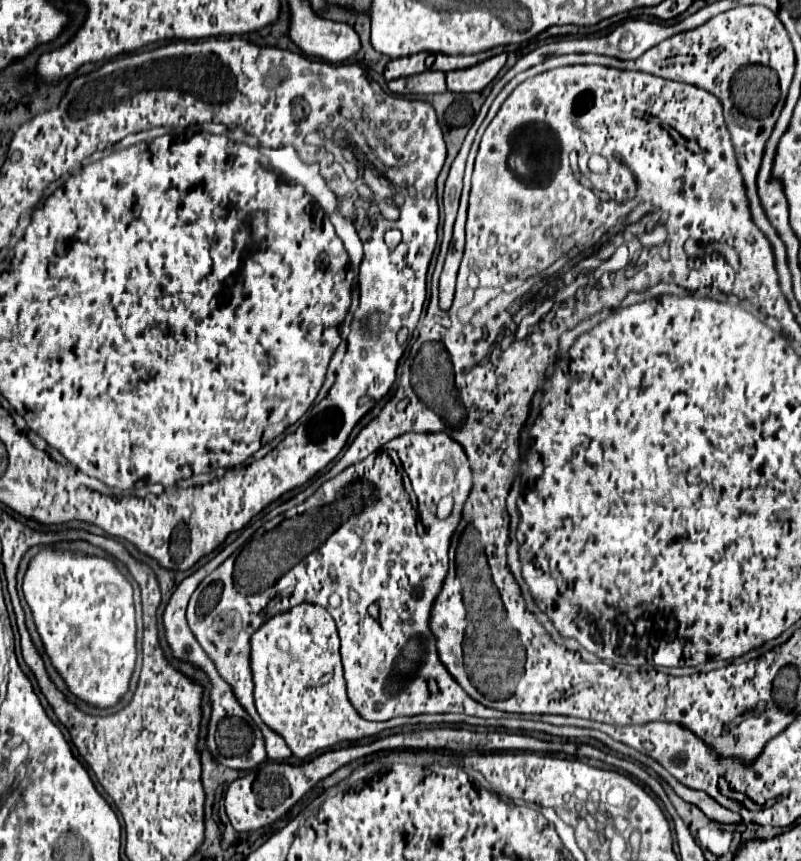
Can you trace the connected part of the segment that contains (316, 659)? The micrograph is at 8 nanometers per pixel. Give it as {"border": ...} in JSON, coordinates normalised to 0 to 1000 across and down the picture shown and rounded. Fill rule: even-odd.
{"border":[[[375,700],[365,705],[362,710],[347,712],[345,717],[335,719],[315,738],[312,763],[315,763],[315,793],[317,793],[320,826],[325,835],[357,861],[357,865],[365,870],[365,877],[372,882],[382,882],[392,877],[395,872],[409,870],[427,861],[449,861],[452,856],[472,854],[479,847],[517,842],[517,840],[584,840],[584,842],[607,842],[607,844],[632,844],[632,847],[644,847],[644,849],[677,849],[684,854],[709,856],[709,858],[742,856],[757,868],[762,868],[764,872],[772,872],[816,893],[841,916],[846,926],[851,926],[861,935],[869,935],[884,951],[904,956],[904,958],[916,958],[926,954],[921,944],[904,940],[879,919],[866,919],[866,916],[856,916],[854,912],[849,912],[826,889],[821,889],[809,877],[794,875],[794,870],[779,863],[772,863],[749,849],[722,847],[722,844],[692,844],[684,840],[654,837],[654,835],[604,835],[584,833],[584,830],[519,830],[519,833],[494,833],[482,840],[454,837],[442,826],[442,821],[437,819],[432,810],[432,792],[427,782],[427,768],[424,768],[424,742],[417,719],[404,705],[397,705],[390,700]]]}

